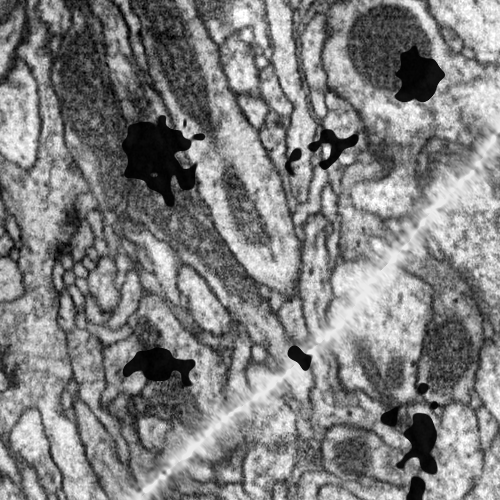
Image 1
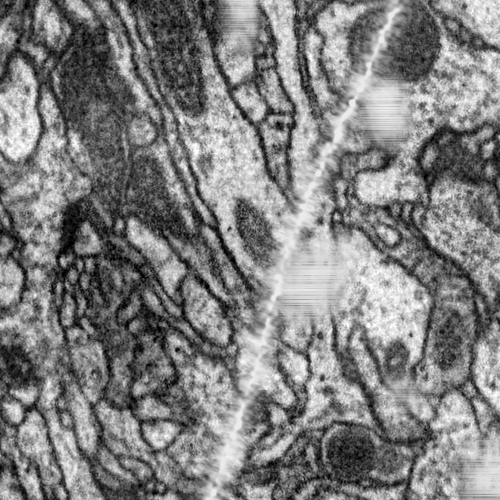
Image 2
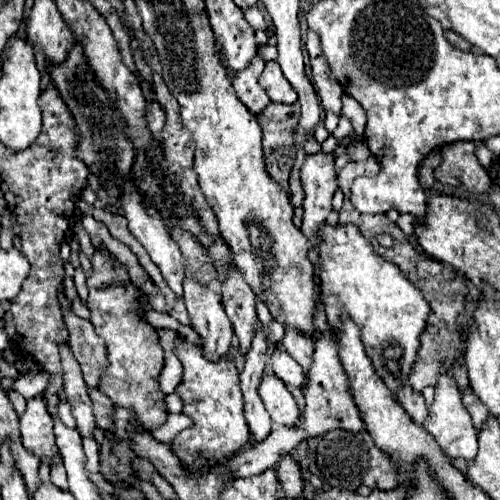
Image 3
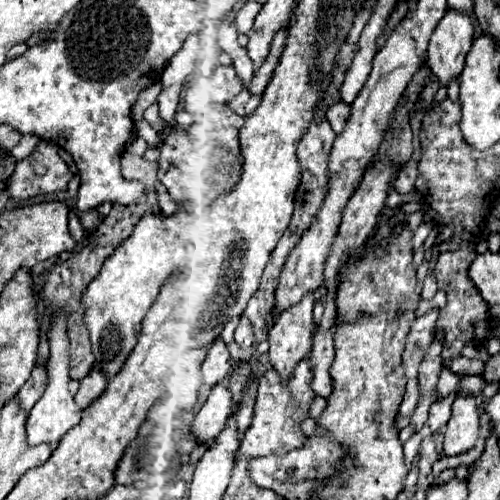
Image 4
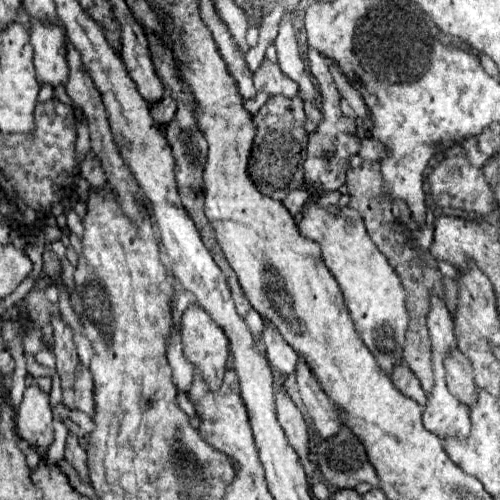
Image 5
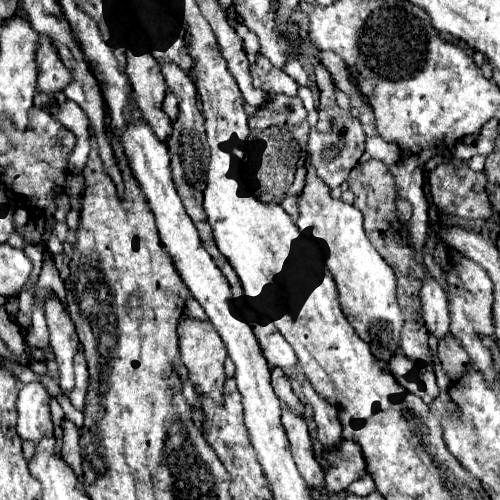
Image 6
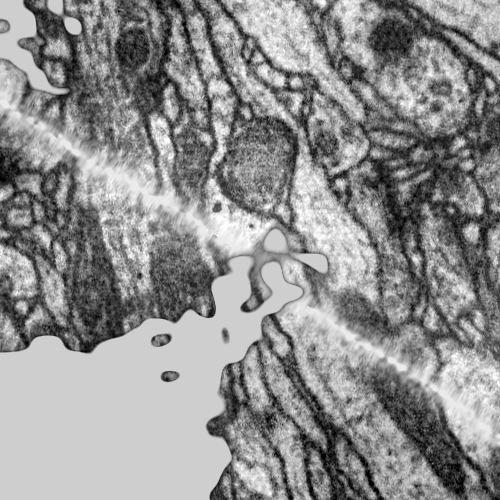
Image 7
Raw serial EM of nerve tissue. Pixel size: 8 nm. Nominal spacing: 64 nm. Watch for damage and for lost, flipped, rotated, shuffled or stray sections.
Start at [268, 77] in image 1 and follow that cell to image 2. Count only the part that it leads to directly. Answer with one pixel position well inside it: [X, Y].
[269, 85]

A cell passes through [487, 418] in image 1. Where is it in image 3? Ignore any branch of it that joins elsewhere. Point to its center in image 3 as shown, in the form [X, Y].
[478, 411]

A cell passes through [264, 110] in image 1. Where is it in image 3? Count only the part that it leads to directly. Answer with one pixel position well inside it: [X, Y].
[247, 88]

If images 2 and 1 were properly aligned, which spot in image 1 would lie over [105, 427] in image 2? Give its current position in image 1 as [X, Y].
[104, 425]

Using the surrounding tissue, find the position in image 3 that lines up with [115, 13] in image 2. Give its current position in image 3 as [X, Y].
[118, 6]

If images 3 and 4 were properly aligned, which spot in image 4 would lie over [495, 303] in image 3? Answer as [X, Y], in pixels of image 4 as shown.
[5, 298]

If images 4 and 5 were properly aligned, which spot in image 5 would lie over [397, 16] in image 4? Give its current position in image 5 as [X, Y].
[101, 11]

